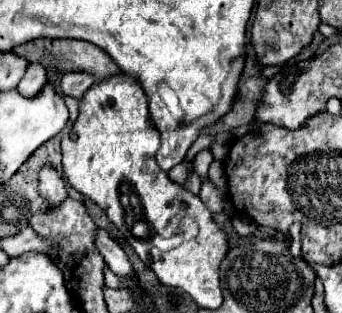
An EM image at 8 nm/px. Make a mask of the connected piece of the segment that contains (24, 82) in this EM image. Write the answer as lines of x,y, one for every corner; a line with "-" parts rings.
30,64
16,90
20,90
20,94
24,94
24,98
34,98
36,94
40,94
44,84
46,84
44,68
40,64

